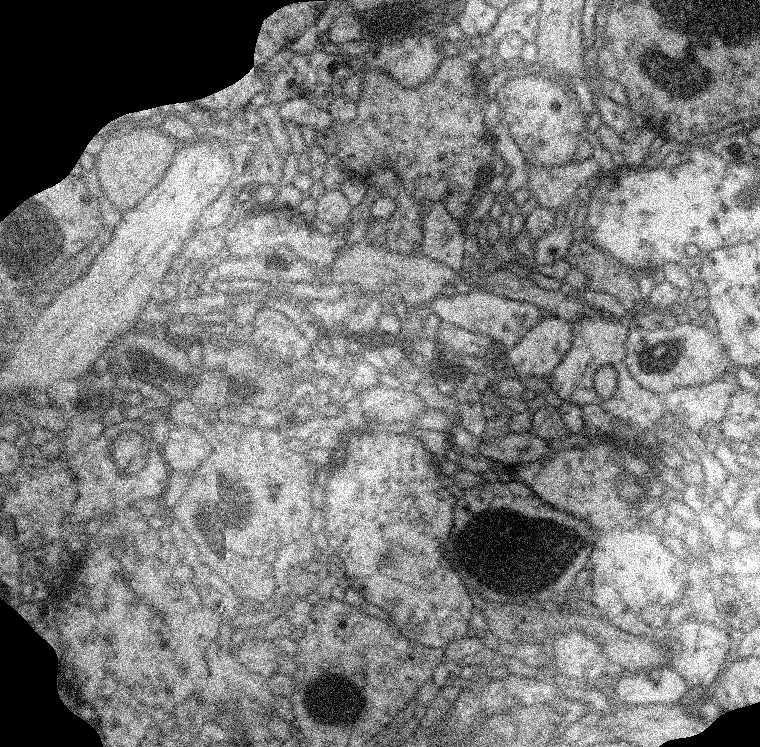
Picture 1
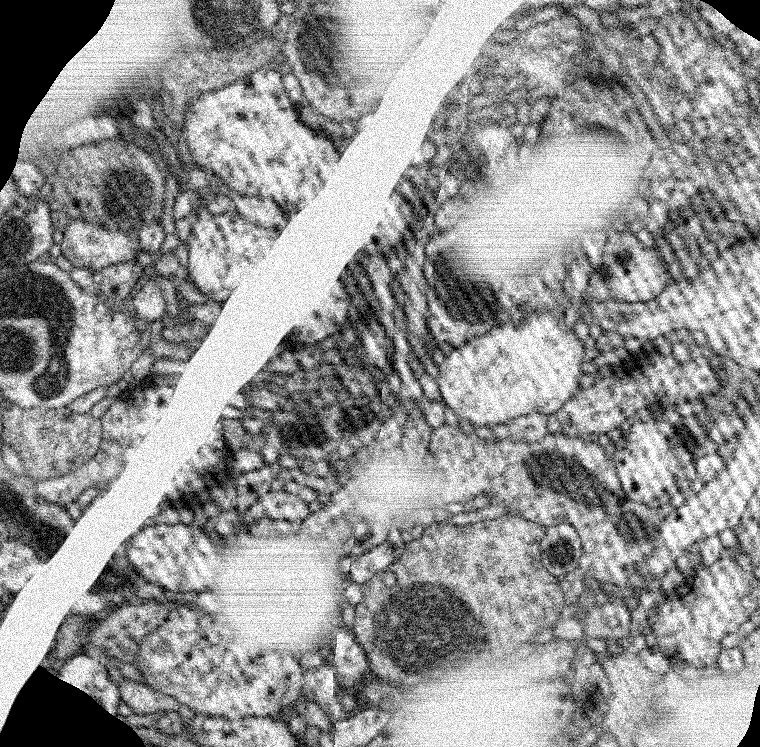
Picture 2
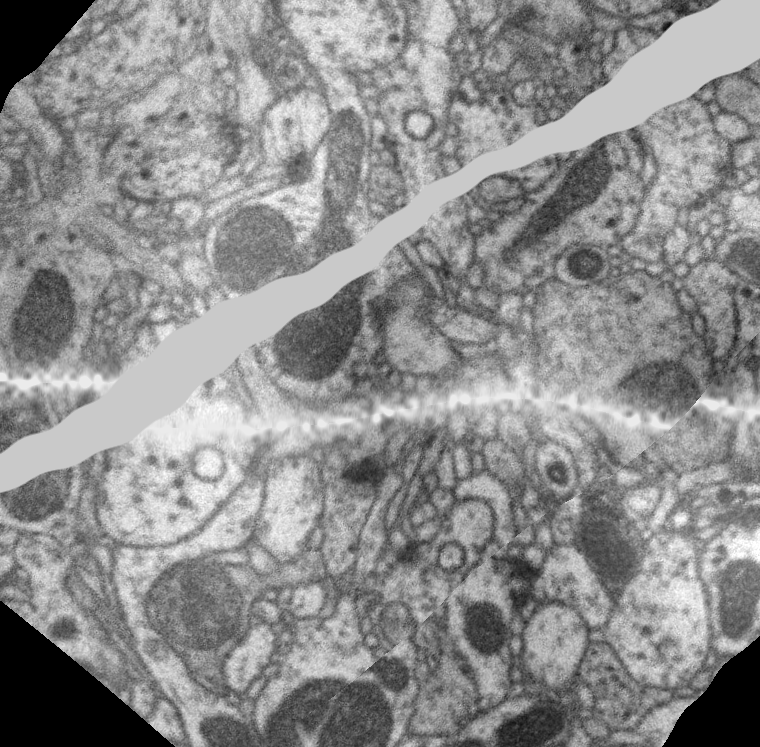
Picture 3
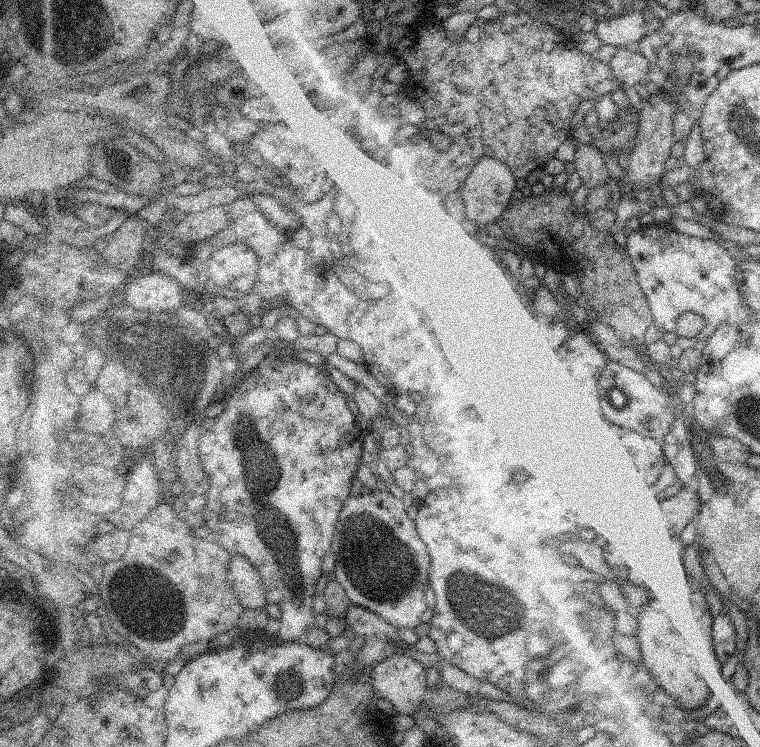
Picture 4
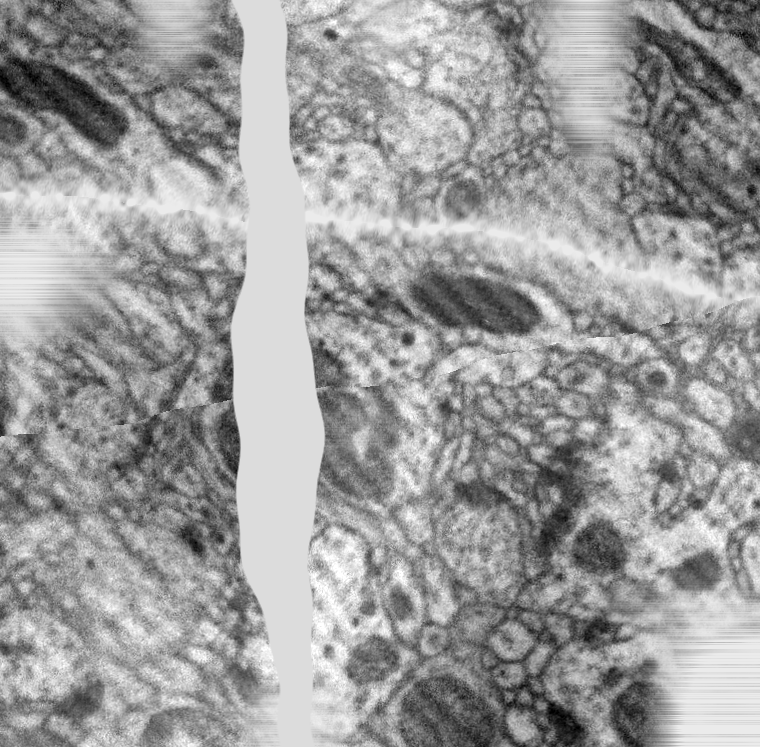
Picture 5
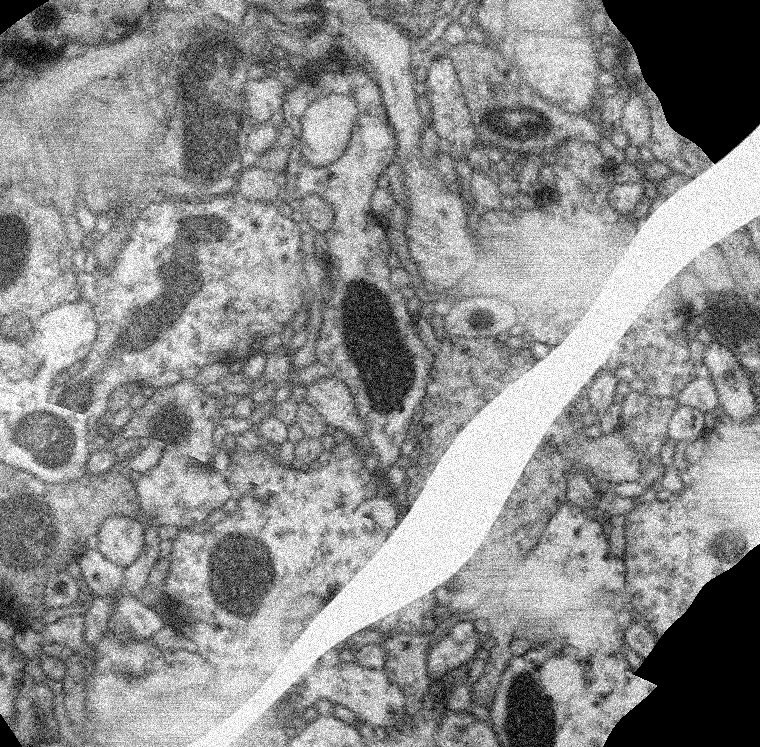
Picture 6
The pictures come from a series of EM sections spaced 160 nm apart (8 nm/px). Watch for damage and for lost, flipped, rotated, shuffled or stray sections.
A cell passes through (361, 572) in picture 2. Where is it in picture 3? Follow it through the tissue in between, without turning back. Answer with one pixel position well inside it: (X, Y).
(513, 347)

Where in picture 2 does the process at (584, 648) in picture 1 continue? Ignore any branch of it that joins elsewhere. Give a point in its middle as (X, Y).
(148, 303)

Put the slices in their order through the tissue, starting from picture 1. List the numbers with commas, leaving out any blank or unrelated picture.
1, 4, 6, 5, 3, 2

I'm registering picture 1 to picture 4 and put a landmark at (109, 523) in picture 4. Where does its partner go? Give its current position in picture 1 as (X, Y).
(266, 636)

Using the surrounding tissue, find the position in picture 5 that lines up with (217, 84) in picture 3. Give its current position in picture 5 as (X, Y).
(51, 348)

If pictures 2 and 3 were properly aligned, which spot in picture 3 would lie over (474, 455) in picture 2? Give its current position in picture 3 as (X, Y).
(467, 346)

